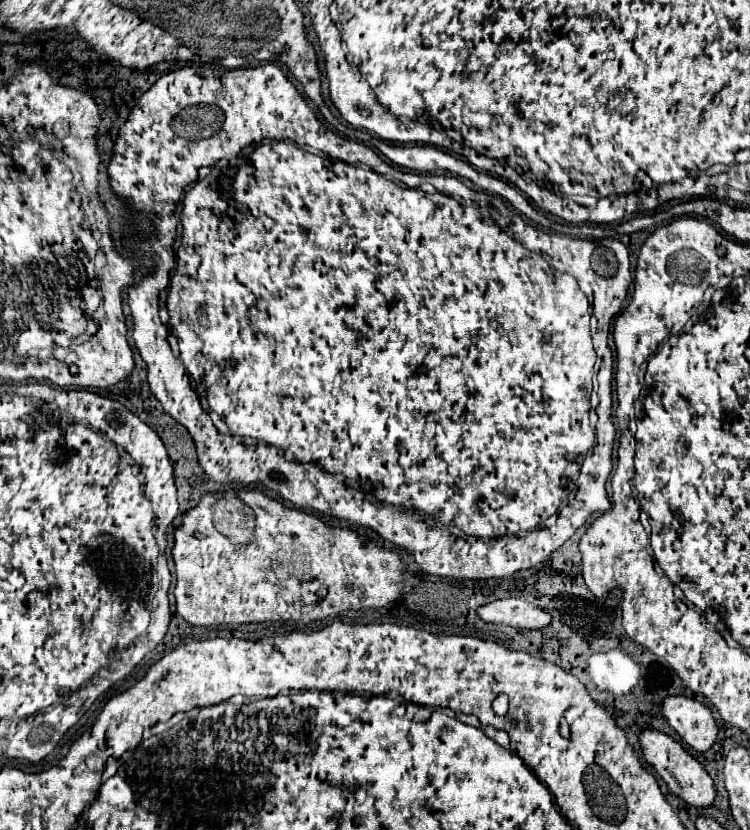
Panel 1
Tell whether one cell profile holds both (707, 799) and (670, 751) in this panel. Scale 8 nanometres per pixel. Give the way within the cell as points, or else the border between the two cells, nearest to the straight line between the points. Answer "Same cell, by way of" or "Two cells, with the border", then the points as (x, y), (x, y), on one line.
Same cell, by way of (690, 773)

